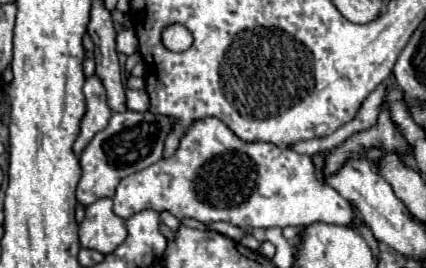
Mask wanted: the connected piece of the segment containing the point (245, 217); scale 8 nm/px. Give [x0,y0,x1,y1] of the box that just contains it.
[114,116,354,228]

